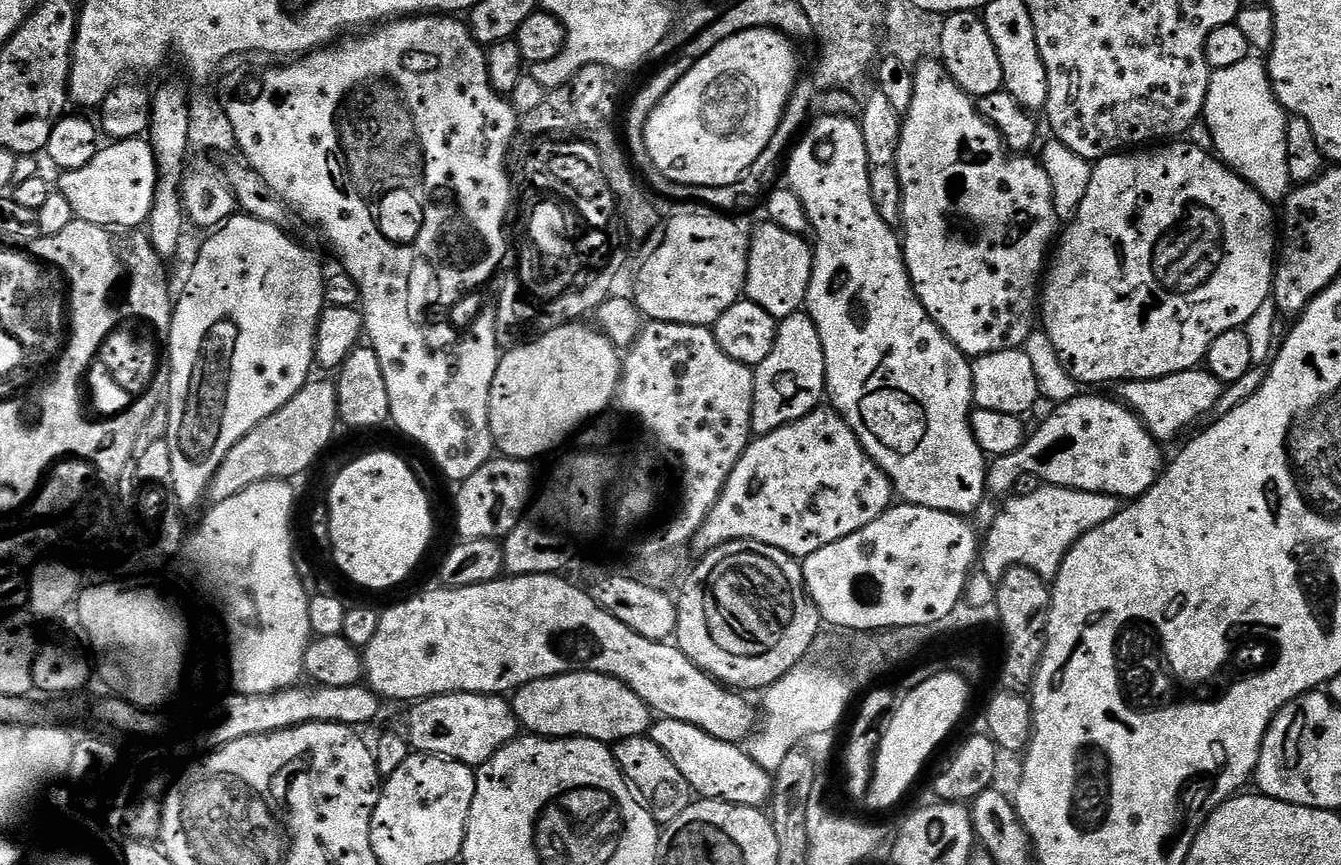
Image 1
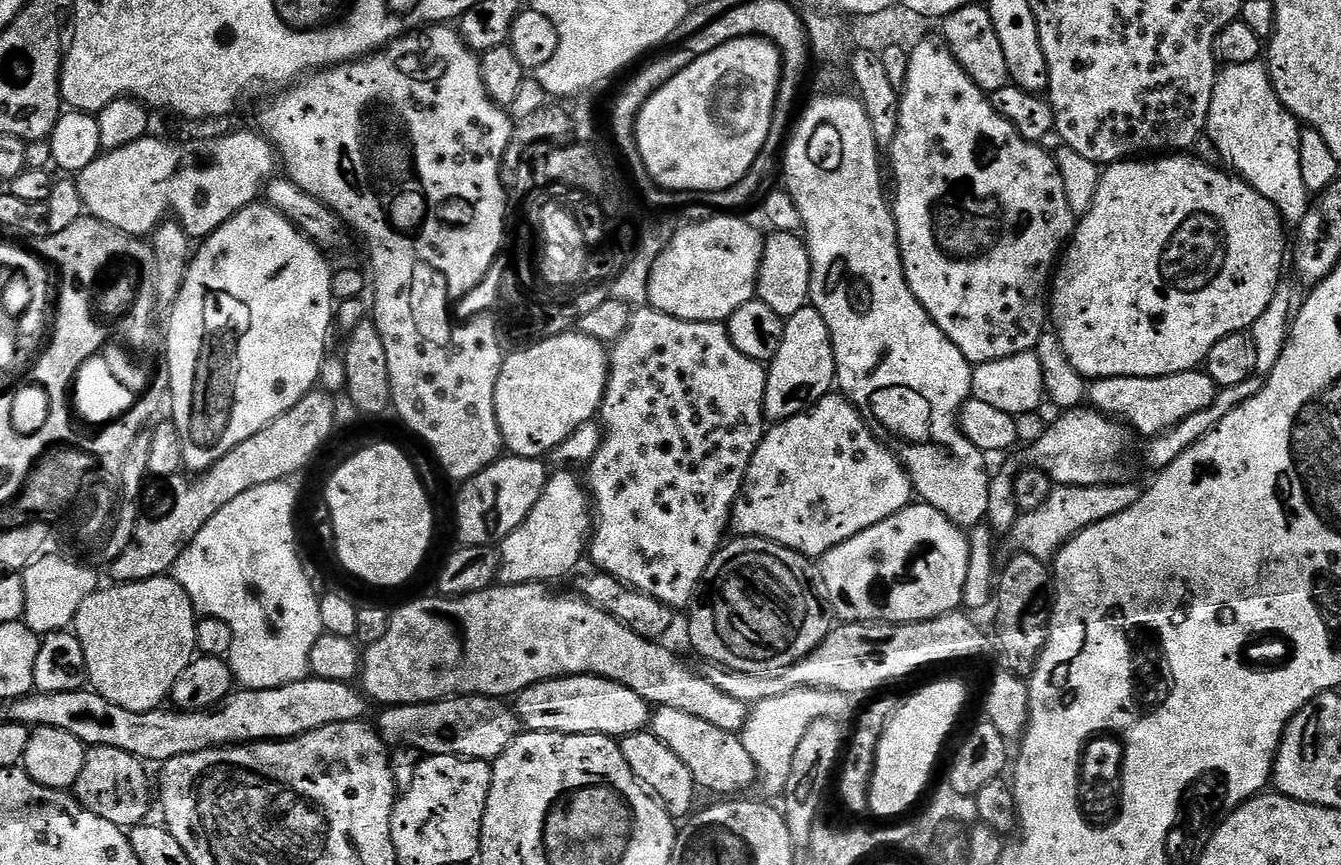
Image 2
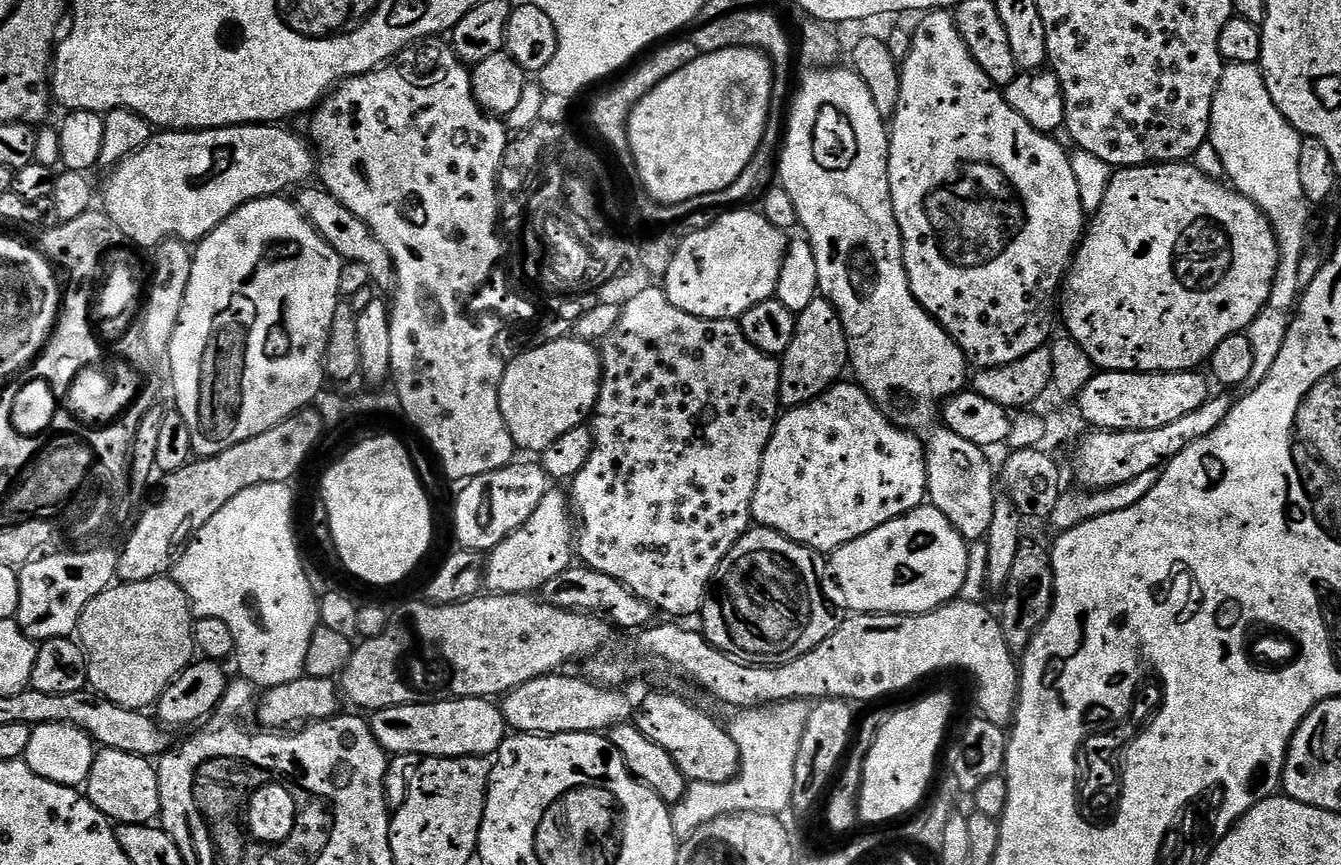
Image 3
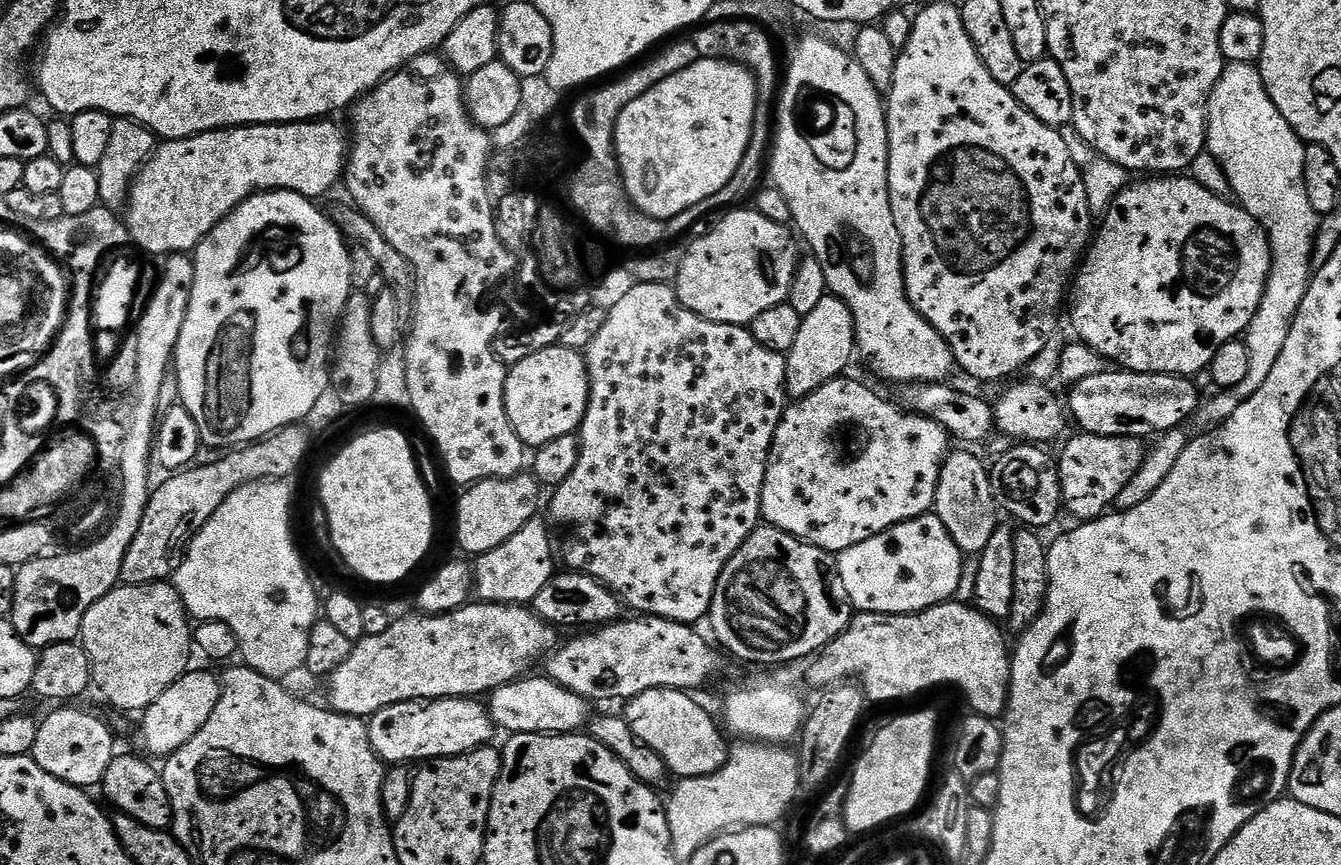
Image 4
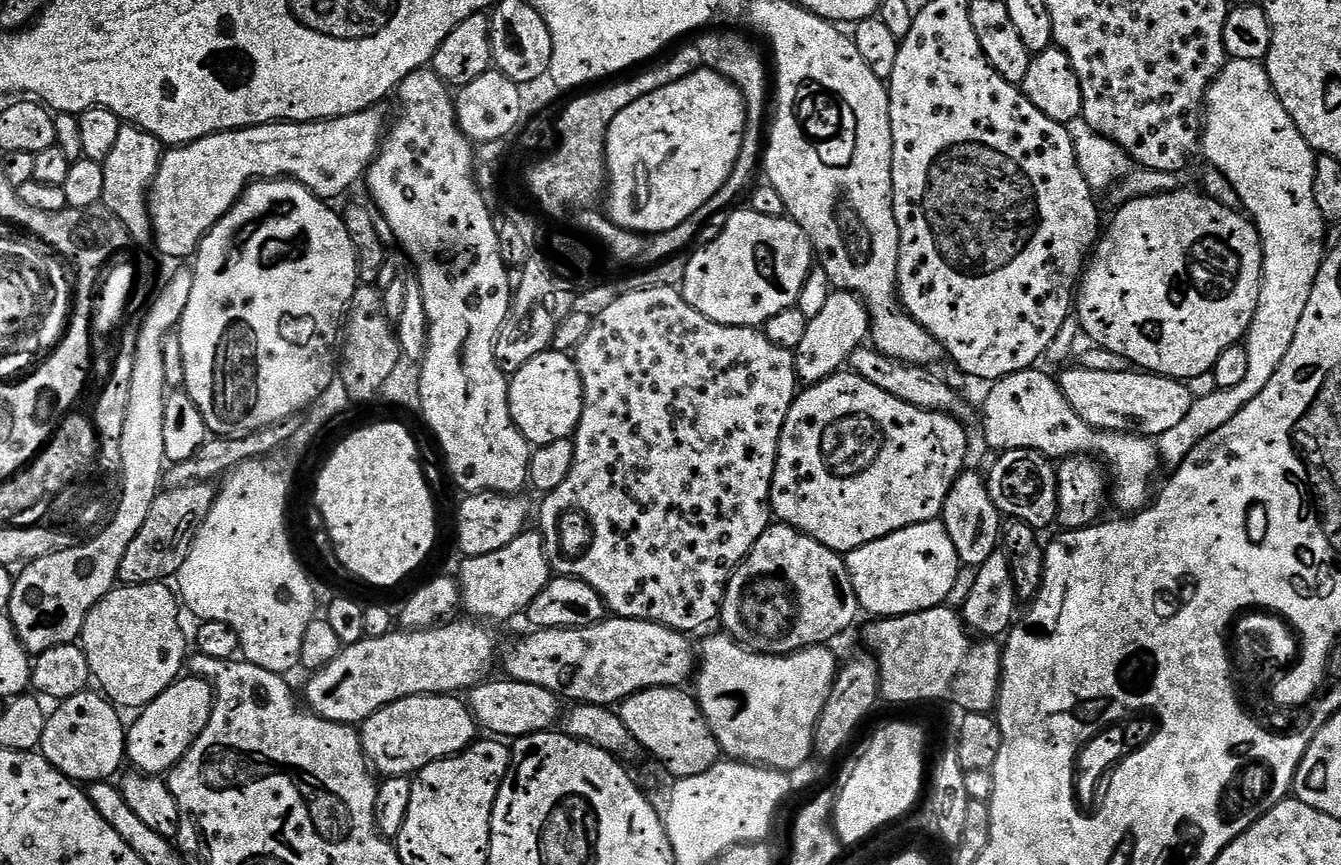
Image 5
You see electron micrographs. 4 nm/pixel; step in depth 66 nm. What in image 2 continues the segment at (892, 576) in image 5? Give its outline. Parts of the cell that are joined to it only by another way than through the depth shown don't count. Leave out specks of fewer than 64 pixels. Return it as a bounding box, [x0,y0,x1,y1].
[818,502,970,624]

